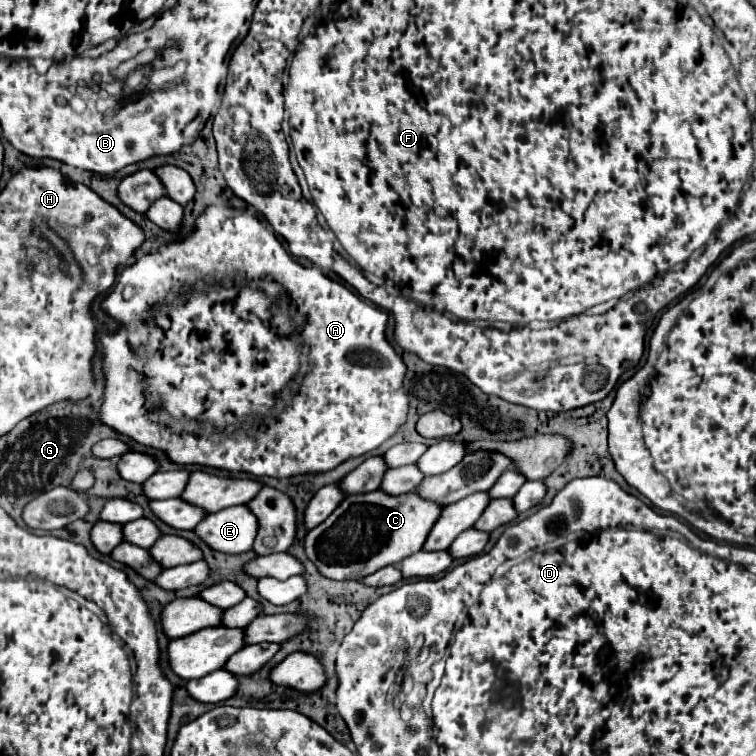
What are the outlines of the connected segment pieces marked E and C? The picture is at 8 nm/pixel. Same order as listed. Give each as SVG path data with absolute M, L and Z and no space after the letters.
M245 505L227 507L201 519L193 531L213 551L239 555L251 549L257 535L257 519Z
M383 491L349 495L321 525L305 535L305 555L327 579L359 581L421 551L439 513L441 507L437 503L425 501L415 493L405 493L399 497L391 497Z

